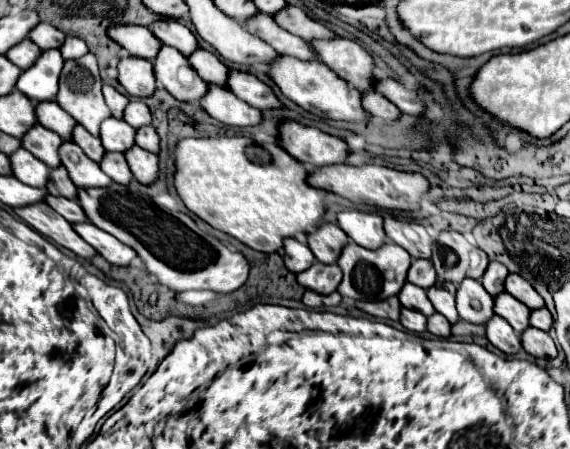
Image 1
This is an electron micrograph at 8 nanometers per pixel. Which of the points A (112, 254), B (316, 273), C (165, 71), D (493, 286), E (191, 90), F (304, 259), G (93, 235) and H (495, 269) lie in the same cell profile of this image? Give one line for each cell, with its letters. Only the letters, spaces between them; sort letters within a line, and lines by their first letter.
A G
B
C E
D H
F

